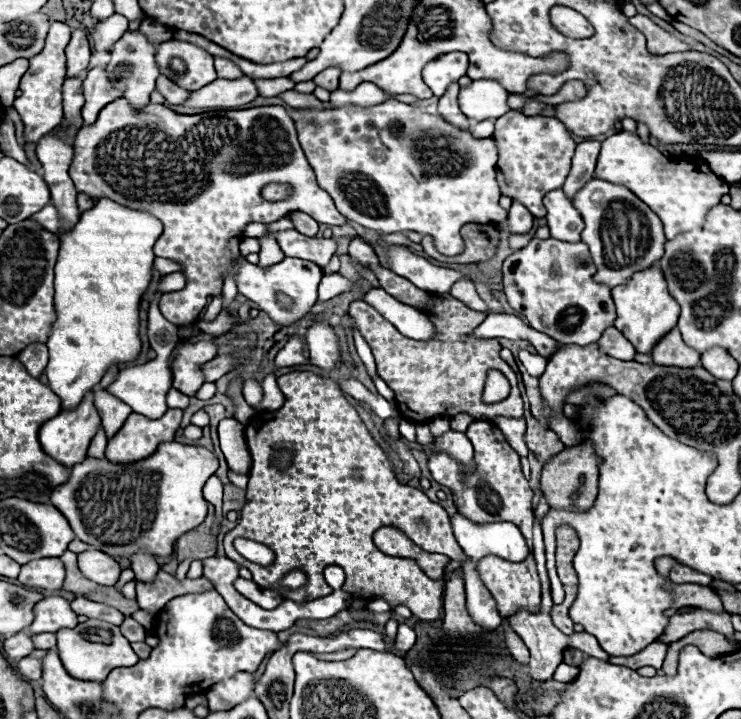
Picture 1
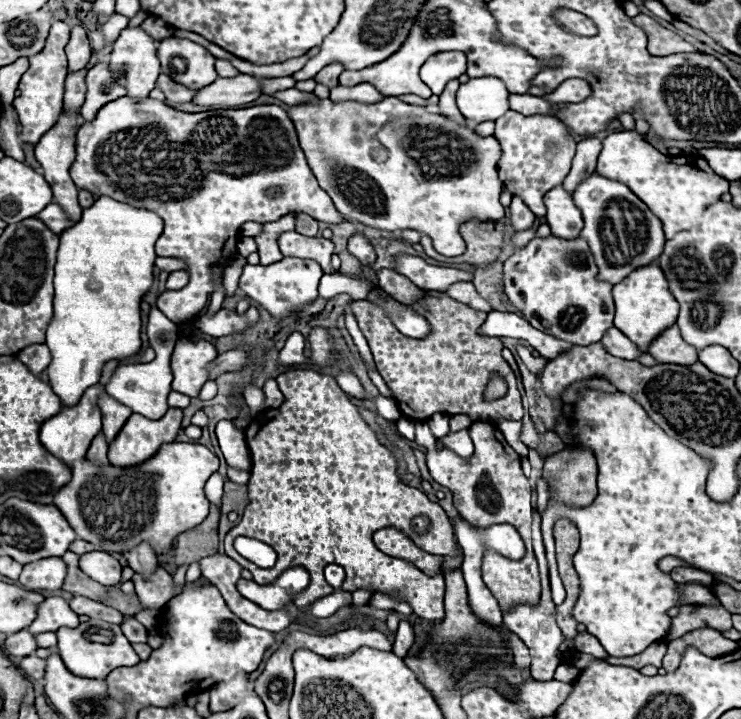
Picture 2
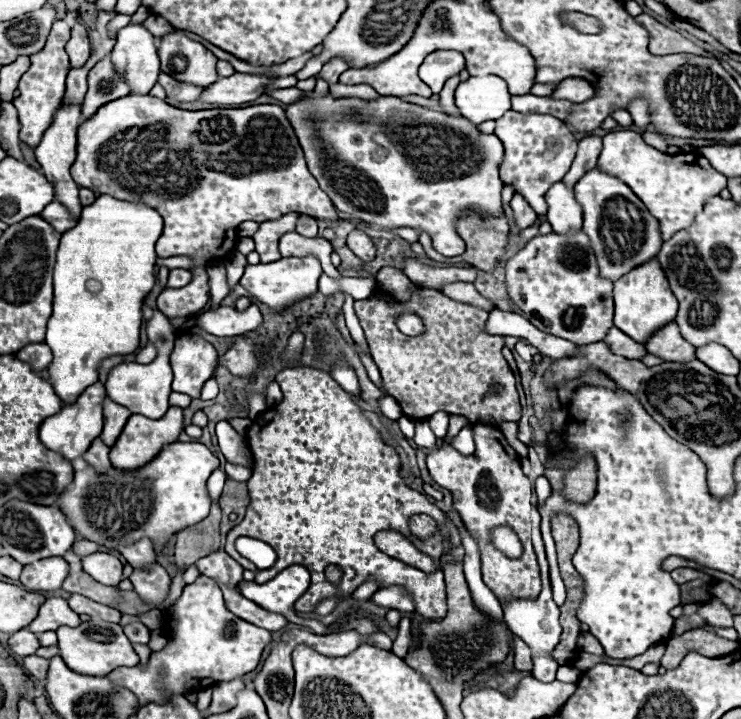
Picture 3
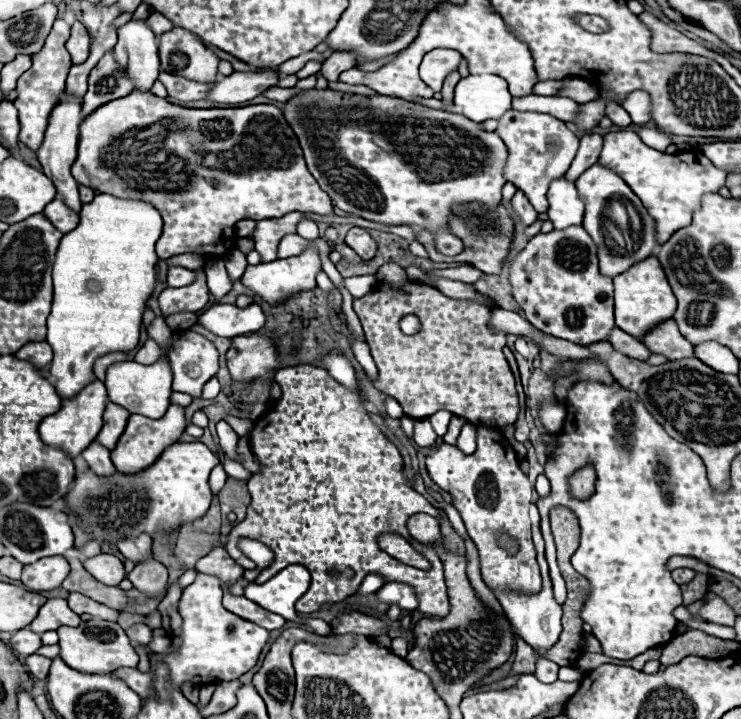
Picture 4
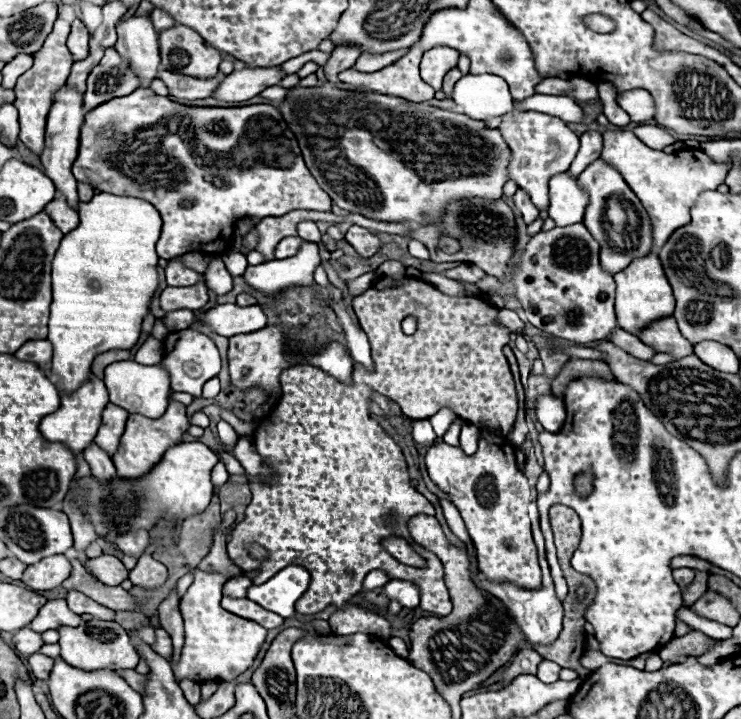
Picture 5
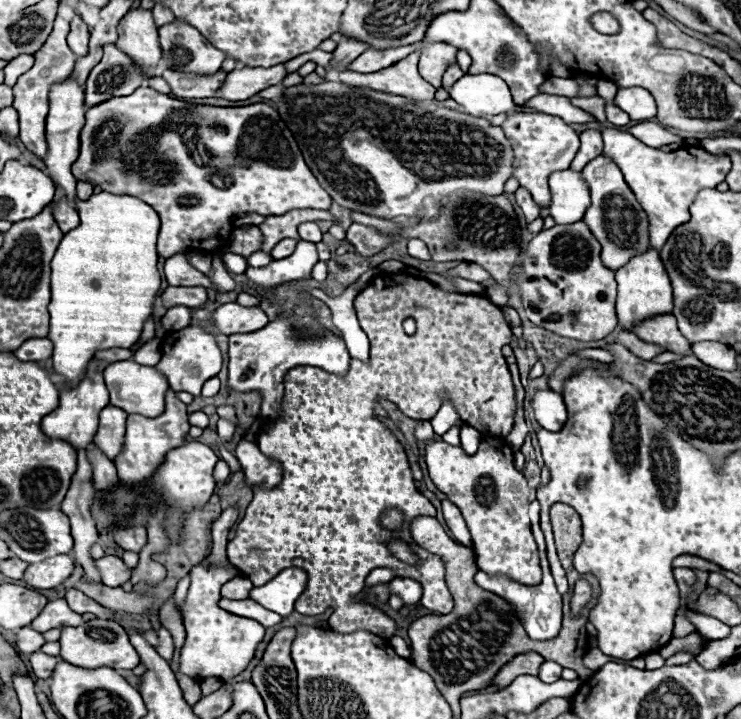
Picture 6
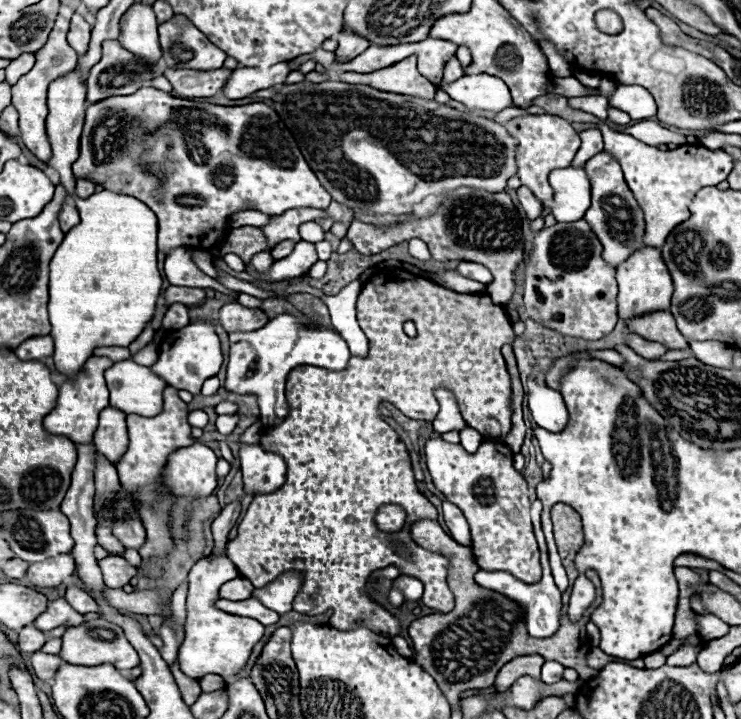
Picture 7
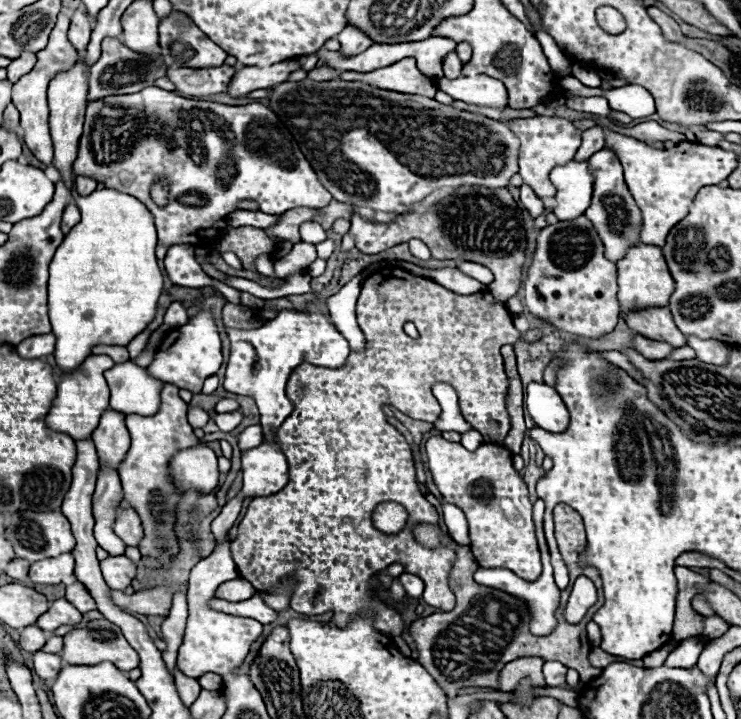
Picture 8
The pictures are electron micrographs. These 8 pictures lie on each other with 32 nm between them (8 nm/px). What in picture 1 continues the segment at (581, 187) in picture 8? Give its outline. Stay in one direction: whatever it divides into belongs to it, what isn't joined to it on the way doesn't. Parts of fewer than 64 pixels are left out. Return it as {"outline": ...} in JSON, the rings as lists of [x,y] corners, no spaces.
{"outline":[[[552,190],[544,196],[544,206],[548,208],[548,228],[550,234],[558,240],[566,242],[578,242],[580,232],[584,228],[584,222],[580,220],[580,212],[576,212],[574,204],[564,196],[564,190]]]}

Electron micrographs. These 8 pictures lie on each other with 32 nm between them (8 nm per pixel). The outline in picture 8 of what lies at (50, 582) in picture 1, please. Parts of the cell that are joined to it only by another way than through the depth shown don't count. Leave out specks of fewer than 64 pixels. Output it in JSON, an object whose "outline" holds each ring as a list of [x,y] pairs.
{"outline":[[[60,554],[56,558],[44,558],[30,566],[30,580],[36,584],[60,584],[74,576],[72,554]]]}

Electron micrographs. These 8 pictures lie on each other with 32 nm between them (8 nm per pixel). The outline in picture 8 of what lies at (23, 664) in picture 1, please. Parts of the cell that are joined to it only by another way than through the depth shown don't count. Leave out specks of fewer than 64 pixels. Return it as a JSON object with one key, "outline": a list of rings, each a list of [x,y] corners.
{"outline":[[[50,652],[34,654],[34,670],[42,680],[54,680],[54,676],[60,674],[60,668],[64,668],[64,660],[60,658],[60,654]]]}

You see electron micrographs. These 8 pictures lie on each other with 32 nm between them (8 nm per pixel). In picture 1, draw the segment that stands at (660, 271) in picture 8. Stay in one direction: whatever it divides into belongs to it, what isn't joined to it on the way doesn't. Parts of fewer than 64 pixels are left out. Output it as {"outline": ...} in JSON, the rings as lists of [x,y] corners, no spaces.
{"outline":[[[652,266],[646,268],[644,272],[636,272],[636,276],[632,276],[632,280],[628,280],[628,284],[616,286],[612,290],[612,298],[616,304],[616,322],[614,326],[634,344],[634,348],[642,354],[650,354],[652,346],[666,334],[670,332],[680,316],[680,306],[678,302],[670,296],[668,288],[666,288],[666,280],[664,274],[660,272],[660,268]]]}

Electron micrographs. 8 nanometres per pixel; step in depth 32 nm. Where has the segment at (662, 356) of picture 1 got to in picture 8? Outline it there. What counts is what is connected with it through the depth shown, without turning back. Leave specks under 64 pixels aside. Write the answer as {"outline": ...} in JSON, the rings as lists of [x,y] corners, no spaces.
{"outline":[[[664,306],[664,308],[642,308],[642,310],[632,310],[632,312],[626,312],[622,316],[626,320],[626,324],[650,338],[650,340],[658,340],[658,342],[668,342],[672,344],[674,348],[682,348],[686,346],[686,338],[684,334],[676,328],[674,320],[672,320],[672,314],[670,310]]]}

